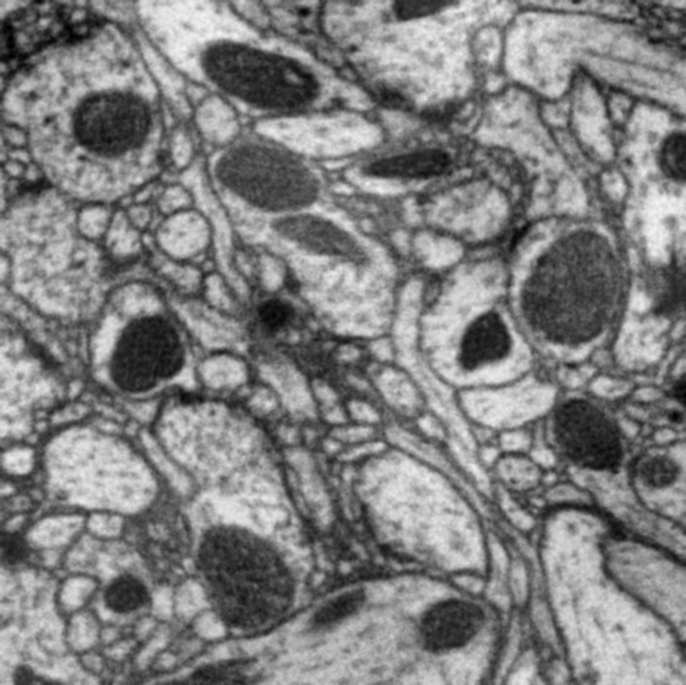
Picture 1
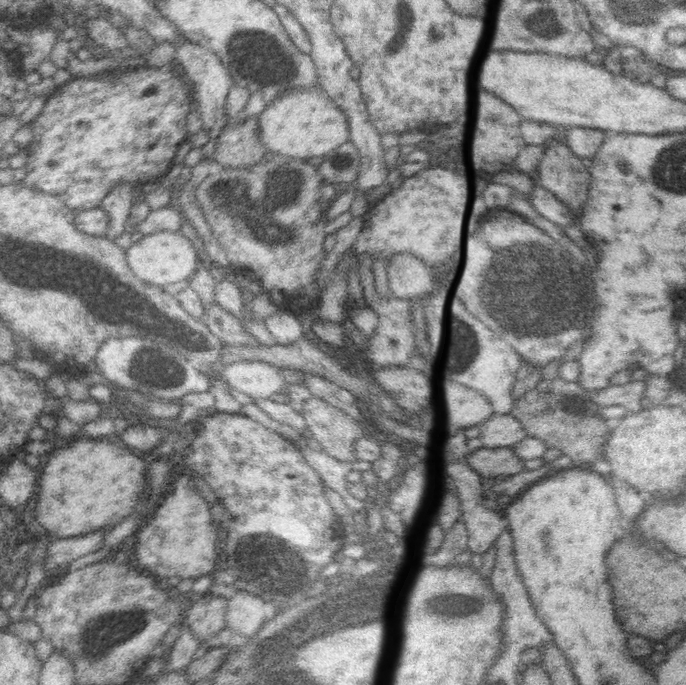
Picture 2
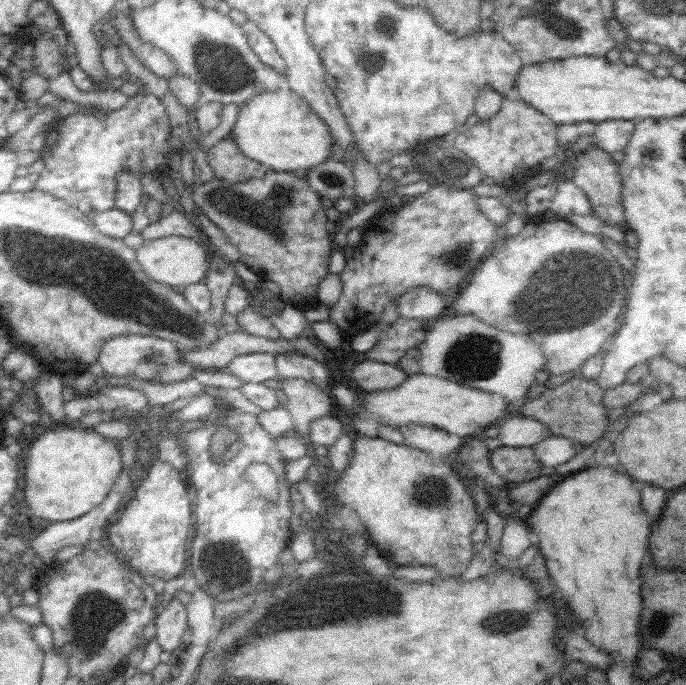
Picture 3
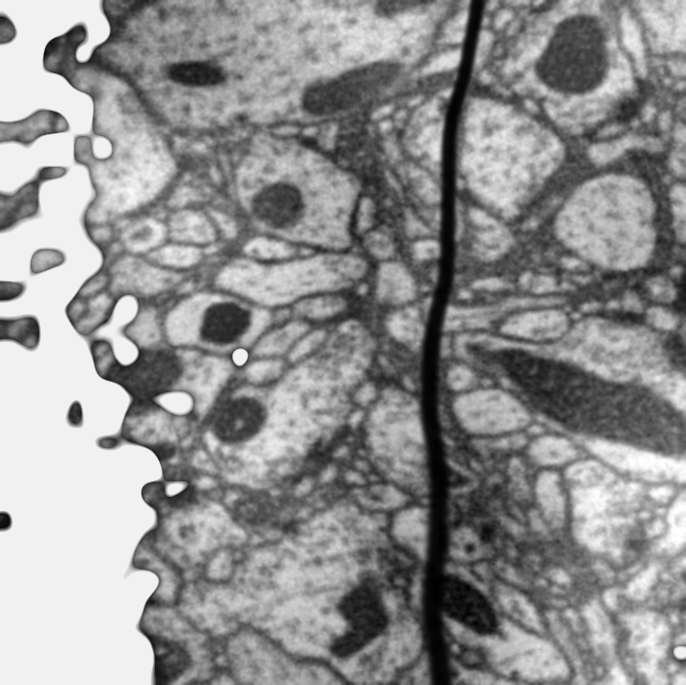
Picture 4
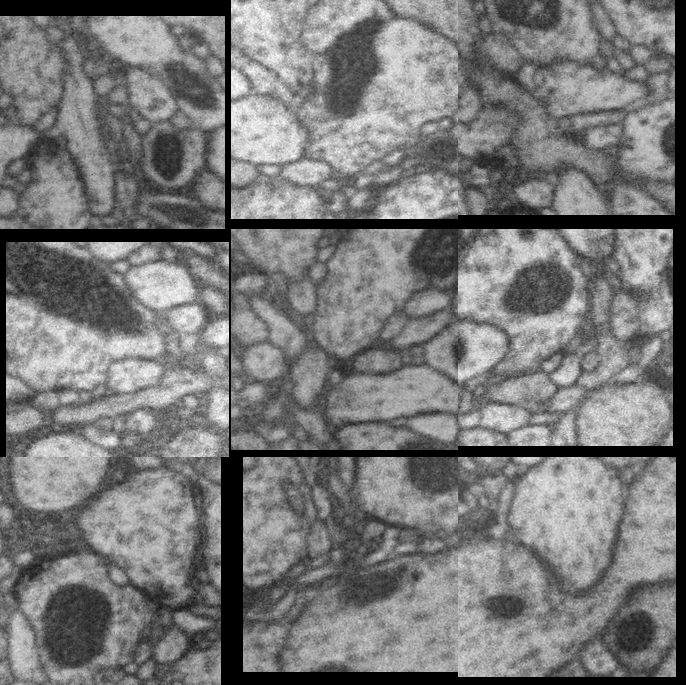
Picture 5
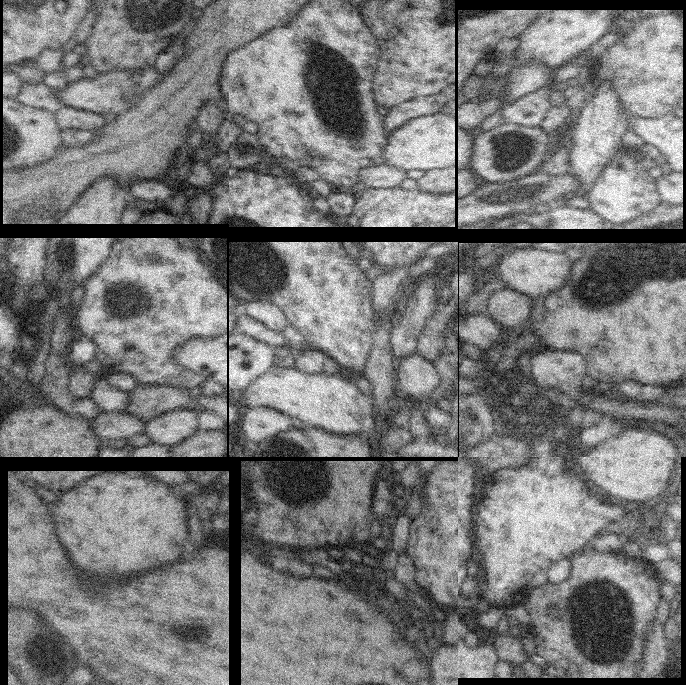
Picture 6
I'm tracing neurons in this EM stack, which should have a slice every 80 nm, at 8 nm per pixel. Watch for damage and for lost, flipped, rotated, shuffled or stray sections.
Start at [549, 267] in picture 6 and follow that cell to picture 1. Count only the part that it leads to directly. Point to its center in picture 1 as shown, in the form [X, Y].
[185, 235]

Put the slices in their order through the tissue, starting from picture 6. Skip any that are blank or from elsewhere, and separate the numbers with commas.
6, 5, 4, 3, 2, 1

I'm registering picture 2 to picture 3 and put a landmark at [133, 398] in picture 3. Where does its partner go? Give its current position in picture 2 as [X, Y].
[141, 406]

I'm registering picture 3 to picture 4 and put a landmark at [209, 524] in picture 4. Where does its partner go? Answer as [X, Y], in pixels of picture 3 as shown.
[492, 152]

